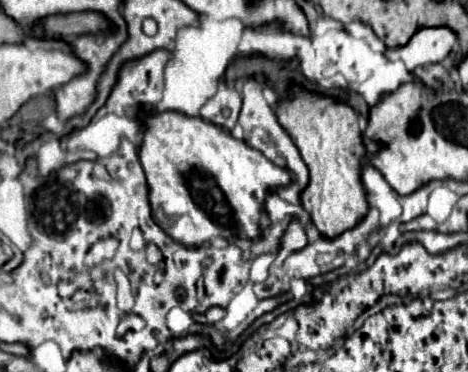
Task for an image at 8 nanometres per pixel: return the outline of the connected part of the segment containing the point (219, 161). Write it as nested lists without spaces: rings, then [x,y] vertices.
[[[139,109],[139,121],[145,125],[139,161],[145,167],[151,217],[169,237],[187,247],[197,247],[213,237],[253,239],[259,235],[259,219],[267,193],[291,181],[291,175],[283,167],[271,163],[261,151],[249,147],[245,141],[231,137],[223,127],[201,117],[189,117],[177,111],[155,113]]]

